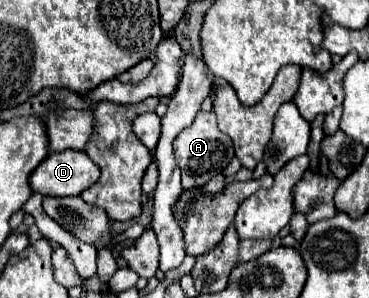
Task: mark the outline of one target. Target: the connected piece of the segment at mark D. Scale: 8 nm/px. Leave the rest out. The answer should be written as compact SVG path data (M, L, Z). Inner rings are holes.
M80 150L52 152L32 172L30 186L42 196L78 196L100 178L100 168Z

